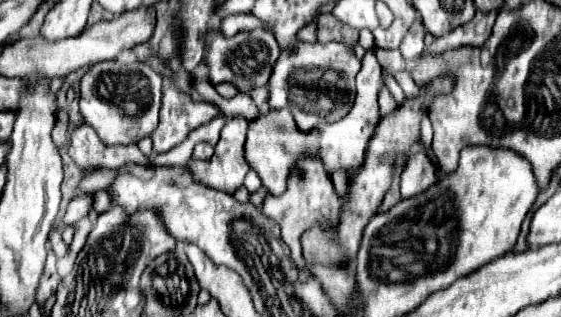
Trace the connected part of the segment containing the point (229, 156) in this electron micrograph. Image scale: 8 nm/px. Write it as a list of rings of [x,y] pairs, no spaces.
[[[230,117],[222,129],[220,141],[216,145],[210,161],[190,161],[194,177],[204,185],[222,191],[234,191],[242,185],[250,167],[244,163],[242,145],[246,141],[248,121],[244,117]]]

